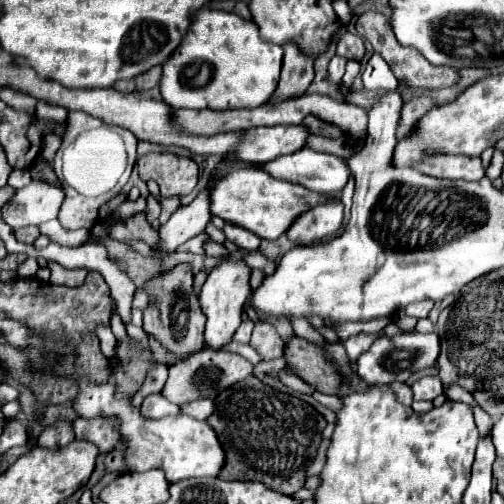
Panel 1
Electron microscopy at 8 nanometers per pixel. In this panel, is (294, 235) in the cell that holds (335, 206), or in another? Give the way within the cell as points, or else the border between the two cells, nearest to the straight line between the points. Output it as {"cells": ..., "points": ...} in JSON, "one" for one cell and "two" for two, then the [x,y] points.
{"cells":"one","points":[[308,234],[295,234]]}

